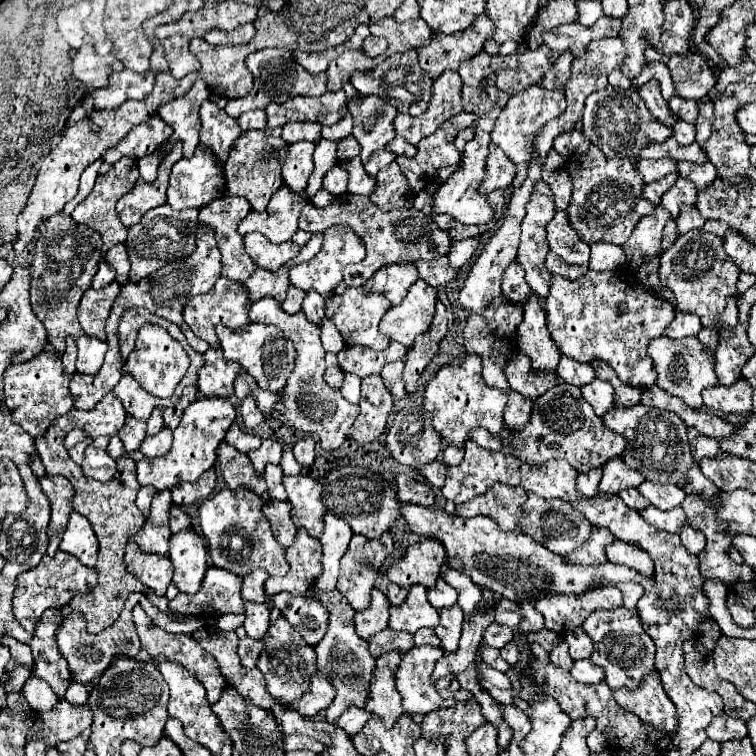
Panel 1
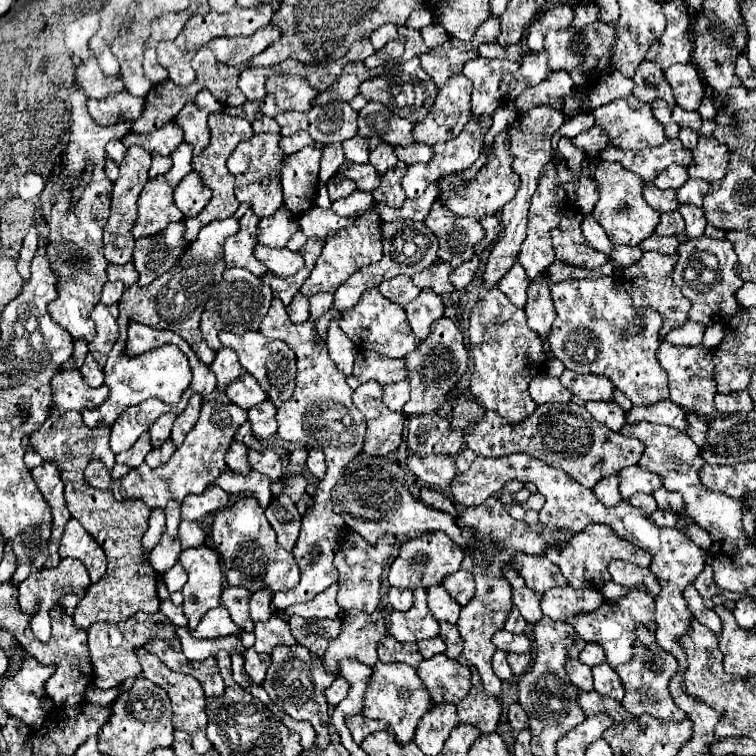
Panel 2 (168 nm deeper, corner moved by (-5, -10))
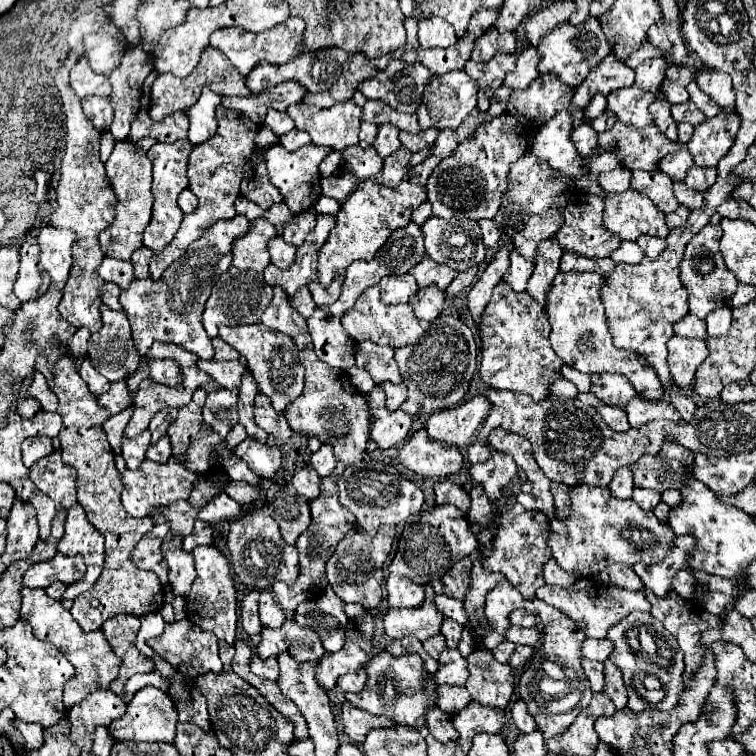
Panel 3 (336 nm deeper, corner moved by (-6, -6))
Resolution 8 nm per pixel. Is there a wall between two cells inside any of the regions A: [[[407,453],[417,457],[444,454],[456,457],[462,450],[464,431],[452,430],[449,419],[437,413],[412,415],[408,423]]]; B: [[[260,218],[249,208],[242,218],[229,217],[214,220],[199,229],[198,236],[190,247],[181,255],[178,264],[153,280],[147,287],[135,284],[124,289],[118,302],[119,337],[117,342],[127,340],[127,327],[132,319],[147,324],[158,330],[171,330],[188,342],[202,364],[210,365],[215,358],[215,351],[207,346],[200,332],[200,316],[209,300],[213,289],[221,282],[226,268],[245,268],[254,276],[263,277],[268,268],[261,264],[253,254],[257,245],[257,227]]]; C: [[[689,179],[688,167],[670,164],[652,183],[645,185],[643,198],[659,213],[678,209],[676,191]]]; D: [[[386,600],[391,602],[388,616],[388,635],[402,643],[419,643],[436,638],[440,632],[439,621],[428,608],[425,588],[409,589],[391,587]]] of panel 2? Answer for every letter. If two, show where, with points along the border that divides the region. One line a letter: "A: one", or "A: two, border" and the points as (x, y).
A: one
B: two, border (239, 219), (237, 231), (230, 235), (222, 246), (225, 268)
C: two, border (651, 183), (661, 189), (672, 188), (676, 190)
D: two, border (413, 591), (413, 601), (408, 609), (391, 609)

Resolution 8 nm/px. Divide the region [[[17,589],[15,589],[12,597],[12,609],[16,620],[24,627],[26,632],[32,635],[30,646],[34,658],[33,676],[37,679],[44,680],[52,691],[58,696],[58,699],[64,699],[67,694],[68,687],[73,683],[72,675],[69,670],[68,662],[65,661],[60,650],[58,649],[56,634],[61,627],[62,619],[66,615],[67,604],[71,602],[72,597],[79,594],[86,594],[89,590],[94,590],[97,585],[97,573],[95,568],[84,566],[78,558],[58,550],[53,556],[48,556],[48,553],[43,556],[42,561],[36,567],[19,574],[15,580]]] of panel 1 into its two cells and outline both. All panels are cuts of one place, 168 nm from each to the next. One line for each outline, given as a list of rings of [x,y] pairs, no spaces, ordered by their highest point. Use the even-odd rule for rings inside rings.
[[[59,549],[53,556],[45,554],[36,567],[19,574],[15,582],[17,589],[12,597],[14,616],[26,632],[33,635],[36,624],[46,609],[66,610],[72,597],[94,590],[97,585],[97,573],[95,568],[84,566],[73,554]]]
[[[46,609],[28,643],[34,658],[33,676],[48,683],[58,699],[64,699],[73,683],[68,662],[58,649],[56,639],[64,615],[63,609]]]

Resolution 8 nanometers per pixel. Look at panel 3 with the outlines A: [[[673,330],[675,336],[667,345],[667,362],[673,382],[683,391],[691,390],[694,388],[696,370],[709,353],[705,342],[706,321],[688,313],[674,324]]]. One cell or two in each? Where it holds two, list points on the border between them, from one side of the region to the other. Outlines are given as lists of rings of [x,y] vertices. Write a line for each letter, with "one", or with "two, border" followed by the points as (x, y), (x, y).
A: two, border (675, 336), (690, 338), (704, 339)

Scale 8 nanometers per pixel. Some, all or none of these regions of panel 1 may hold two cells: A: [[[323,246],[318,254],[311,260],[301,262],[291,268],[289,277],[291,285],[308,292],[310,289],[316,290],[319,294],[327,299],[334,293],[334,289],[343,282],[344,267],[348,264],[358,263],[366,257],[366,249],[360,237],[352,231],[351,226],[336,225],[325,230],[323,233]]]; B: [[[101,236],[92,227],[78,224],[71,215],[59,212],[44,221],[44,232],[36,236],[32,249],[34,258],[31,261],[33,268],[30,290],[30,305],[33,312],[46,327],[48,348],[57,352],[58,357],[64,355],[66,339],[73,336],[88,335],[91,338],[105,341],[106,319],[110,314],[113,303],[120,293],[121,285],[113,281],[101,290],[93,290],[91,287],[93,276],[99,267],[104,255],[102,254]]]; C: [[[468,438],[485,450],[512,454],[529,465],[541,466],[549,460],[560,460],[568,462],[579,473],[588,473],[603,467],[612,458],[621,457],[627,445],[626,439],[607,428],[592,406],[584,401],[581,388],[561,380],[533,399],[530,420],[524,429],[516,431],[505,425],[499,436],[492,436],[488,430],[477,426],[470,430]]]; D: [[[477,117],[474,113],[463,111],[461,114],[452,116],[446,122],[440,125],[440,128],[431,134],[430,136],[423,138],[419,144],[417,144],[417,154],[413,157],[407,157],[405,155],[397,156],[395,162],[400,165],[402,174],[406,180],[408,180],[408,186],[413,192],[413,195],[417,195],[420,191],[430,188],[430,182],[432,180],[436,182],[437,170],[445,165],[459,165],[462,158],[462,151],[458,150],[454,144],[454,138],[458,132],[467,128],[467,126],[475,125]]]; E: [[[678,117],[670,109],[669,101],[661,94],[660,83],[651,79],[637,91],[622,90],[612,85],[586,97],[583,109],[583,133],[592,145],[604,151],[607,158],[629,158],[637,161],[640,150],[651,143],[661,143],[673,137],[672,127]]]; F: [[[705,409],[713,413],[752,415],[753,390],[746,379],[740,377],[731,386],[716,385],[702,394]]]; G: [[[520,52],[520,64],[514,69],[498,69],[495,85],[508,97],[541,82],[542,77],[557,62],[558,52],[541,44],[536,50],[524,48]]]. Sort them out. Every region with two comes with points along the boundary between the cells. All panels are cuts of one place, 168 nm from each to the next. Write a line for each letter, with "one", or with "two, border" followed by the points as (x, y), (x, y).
A: one
B: two, border (90, 286), (81, 295), (76, 308), (77, 319), (85, 334)
C: one
D: one
E: two, border (637, 91), (649, 112), (657, 120), (671, 128)
F: one
G: one

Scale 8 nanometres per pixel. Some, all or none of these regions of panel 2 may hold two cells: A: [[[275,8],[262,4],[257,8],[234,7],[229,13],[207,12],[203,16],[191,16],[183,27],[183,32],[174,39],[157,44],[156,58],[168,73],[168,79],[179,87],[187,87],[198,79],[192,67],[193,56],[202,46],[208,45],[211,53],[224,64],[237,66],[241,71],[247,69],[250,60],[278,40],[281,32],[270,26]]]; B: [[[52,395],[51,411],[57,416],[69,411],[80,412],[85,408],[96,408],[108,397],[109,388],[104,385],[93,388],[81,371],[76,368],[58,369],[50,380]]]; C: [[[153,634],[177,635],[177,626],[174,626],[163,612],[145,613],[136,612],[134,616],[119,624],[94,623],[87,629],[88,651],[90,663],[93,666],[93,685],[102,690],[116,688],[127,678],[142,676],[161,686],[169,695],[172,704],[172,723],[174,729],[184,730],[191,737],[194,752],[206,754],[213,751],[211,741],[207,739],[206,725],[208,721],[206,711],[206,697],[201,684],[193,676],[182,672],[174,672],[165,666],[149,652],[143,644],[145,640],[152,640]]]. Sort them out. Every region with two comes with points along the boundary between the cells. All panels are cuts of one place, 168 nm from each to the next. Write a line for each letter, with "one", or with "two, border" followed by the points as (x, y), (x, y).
A: two, border (269, 25), (260, 27), (246, 36), (213, 37), (208, 44)
B: one
C: two, border (142, 647), (135, 652), (141, 666), (141, 675)

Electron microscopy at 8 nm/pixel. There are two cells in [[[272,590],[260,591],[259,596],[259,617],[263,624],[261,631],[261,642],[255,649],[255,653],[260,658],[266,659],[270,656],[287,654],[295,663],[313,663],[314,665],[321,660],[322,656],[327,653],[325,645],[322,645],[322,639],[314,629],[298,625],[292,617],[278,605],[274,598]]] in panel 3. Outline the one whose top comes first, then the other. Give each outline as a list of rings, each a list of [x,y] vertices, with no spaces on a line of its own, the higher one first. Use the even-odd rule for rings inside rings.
[[[272,590],[260,591],[259,617],[263,627],[278,629],[289,618],[289,615],[278,605]]]
[[[292,617],[278,629],[263,627],[261,642],[255,649],[260,658],[287,654],[295,663],[313,663],[321,660],[327,653],[322,639],[314,629],[298,625]]]

